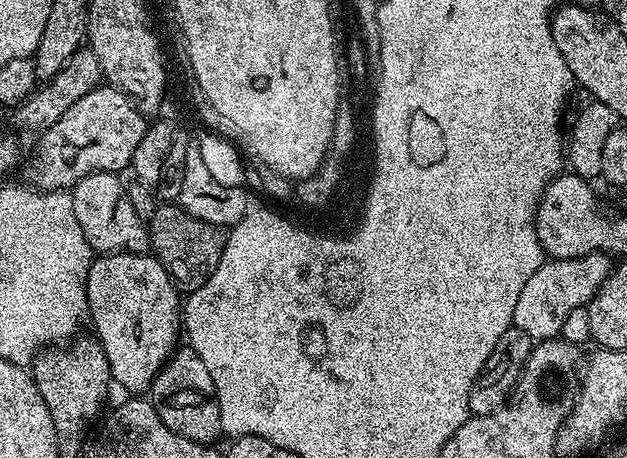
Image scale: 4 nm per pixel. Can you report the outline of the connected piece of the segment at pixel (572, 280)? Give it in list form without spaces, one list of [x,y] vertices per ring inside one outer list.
[[[594,253],[582,255],[580,259],[549,259],[542,263],[535,269],[535,273],[531,273],[531,277],[527,277],[527,285],[523,285],[523,290],[519,292],[519,301],[515,304],[513,314],[513,326],[527,333],[534,341],[558,338],[567,313],[571,313],[571,309],[579,309],[588,305],[593,300],[593,294],[603,285],[603,281],[611,270],[609,259],[608,254]]]

